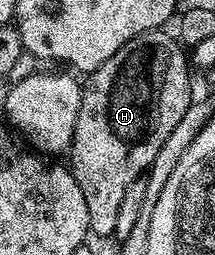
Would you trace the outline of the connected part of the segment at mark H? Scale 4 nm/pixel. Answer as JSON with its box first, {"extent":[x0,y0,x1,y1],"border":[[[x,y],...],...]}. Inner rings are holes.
{"extent":[68,31,195,238],"border":[[[165,31],[139,35],[115,51],[115,55],[100,65],[96,73],[84,78],[79,119],[75,119],[75,135],[68,154],[68,164],[74,179],[79,183],[79,191],[83,191],[83,199],[87,199],[89,232],[94,238],[114,236],[119,207],[127,191],[151,169],[159,149],[194,100],[195,95],[189,90],[190,58],[174,38],[173,41]]]}

